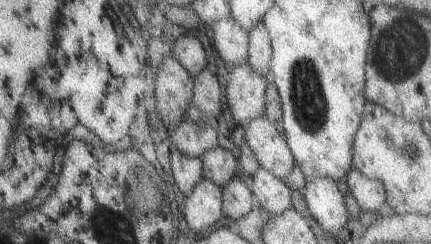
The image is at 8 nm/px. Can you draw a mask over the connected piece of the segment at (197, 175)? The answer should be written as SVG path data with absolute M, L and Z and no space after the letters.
M172 150L169 153L169 168L171 175L168 178L182 197L188 195L203 179L200 157L192 157L178 150Z

